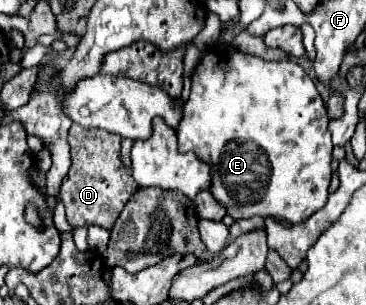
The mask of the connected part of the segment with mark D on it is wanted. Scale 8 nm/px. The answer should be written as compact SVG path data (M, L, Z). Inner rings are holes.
M76 124L70 126L68 142L72 166L62 184L60 196L66 206L66 218L74 228L94 224L110 230L130 196L138 190L132 170L120 160L120 140L120 136L108 134L106 130L84 130Z

